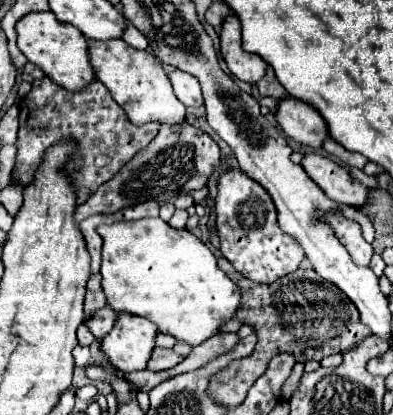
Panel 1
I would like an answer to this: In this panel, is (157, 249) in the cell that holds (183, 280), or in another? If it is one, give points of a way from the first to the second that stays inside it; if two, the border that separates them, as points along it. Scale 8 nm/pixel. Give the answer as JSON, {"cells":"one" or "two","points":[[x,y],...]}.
{"cells":"one","points":[[166,267]]}

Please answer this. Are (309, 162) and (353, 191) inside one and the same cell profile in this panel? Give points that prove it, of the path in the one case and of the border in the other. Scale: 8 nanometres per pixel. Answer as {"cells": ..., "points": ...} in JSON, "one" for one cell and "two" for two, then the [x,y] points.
{"cells":"one","points":[[330,178]]}

